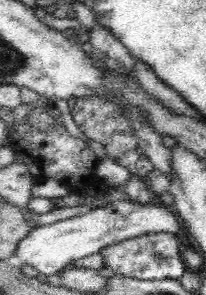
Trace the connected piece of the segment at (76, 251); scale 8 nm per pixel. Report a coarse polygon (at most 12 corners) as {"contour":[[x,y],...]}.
{"contour":[[114,201],[38,226],[23,264],[54,275],[114,243],[176,235],[172,206]]}

